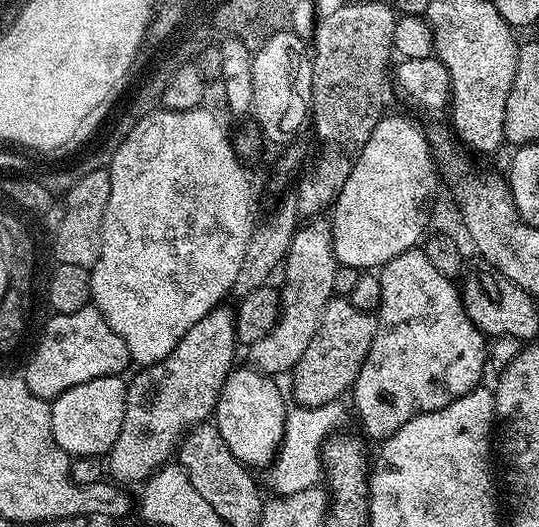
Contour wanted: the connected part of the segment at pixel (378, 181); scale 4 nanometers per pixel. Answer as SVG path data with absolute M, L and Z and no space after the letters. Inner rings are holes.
M383 115L372 130L372 138L364 142L348 182L340 190L337 200L332 205L332 247L339 265L352 266L359 270L378 270L387 264L396 254L404 254L410 248L419 247L427 235L426 227L430 224L430 203L438 192L438 172L434 169L435 153L431 141L426 140L422 128L406 116Z

